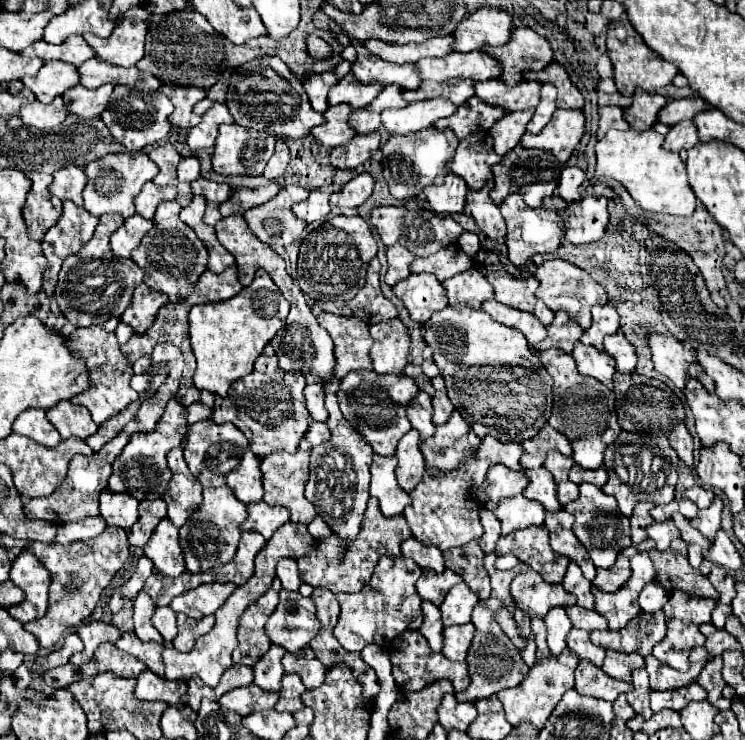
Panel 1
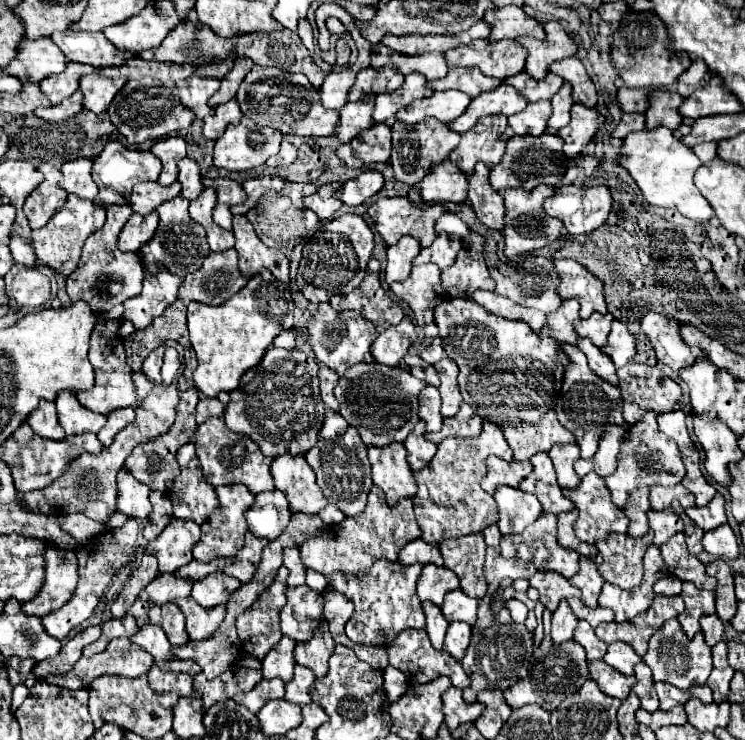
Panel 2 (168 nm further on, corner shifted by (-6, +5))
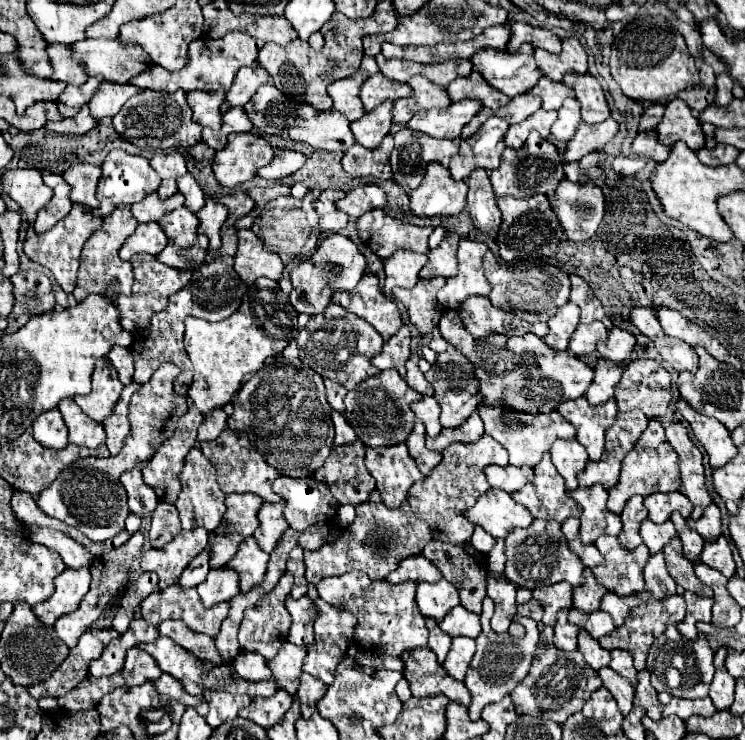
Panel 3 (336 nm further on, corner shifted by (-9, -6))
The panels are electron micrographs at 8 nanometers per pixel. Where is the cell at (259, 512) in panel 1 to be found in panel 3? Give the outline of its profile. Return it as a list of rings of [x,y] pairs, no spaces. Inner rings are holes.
[[[265,502],[259,510],[259,528],[255,530],[253,538],[257,540],[257,544],[263,552],[273,552],[287,528],[289,528],[289,524],[283,516],[283,504]]]

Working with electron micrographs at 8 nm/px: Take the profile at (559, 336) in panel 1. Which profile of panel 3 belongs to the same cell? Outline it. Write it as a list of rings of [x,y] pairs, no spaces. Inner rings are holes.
[[[567,302],[563,308],[555,312],[555,316],[549,318],[551,332],[543,338],[543,342],[553,350],[567,350],[569,338],[575,332],[577,324],[579,324],[579,306]]]

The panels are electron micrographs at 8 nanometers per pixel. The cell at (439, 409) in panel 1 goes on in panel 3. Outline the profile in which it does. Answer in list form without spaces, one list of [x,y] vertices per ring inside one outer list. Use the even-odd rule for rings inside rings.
[[[447,350],[437,354],[437,366],[433,366],[425,378],[431,382],[435,388],[435,400],[441,406],[441,424],[445,428],[457,428],[463,424],[477,408],[479,404],[479,394],[477,394],[477,382],[473,378],[473,366],[467,358],[463,358],[461,352],[457,350]]]

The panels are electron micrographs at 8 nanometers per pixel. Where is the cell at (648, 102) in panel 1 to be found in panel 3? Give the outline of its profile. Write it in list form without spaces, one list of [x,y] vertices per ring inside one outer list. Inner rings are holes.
[[[679,98],[665,104],[665,114],[657,124],[657,140],[665,146],[671,146],[675,140],[683,140],[693,150],[705,146],[705,136],[697,116]]]

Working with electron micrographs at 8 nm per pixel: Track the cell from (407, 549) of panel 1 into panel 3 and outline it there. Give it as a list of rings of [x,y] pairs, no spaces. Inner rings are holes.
[[[423,554],[409,556],[407,560],[403,560],[403,564],[399,564],[399,568],[395,572],[391,572],[391,576],[387,576],[387,580],[393,584],[405,582],[405,580],[439,582],[441,578],[443,576],[441,576],[439,568],[435,568],[435,564],[431,564],[431,560],[427,560]]]

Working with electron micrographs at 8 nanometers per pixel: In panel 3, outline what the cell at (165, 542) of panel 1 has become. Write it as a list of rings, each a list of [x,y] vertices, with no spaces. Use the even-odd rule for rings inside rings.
[[[181,530],[163,548],[151,548],[141,558],[141,568],[159,576],[159,588],[167,588],[177,582],[189,562],[207,546],[207,530]]]

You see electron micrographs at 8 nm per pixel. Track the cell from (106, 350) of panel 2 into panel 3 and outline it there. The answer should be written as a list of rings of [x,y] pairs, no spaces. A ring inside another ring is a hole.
[[[99,358],[93,370],[93,390],[87,396],[77,396],[75,404],[95,422],[103,422],[115,410],[125,386],[119,382],[117,372],[109,358]]]

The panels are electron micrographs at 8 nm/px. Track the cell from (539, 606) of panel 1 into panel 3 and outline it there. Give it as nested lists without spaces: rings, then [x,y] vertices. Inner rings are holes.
[[[551,584],[551,586],[539,586],[533,590],[533,598],[543,606],[545,616],[543,624],[545,626],[555,626],[557,612],[563,608],[573,606],[573,588],[571,584]]]

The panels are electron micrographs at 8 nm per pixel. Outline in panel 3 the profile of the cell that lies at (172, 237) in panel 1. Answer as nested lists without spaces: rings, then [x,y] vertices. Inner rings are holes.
[[[185,206],[165,214],[159,220],[159,226],[167,234],[169,242],[157,258],[177,270],[197,270],[205,264],[205,254],[209,240],[197,232],[199,220]]]

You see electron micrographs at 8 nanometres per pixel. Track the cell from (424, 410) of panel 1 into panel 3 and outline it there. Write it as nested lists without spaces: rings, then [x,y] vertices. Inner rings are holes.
[[[425,396],[423,400],[415,402],[415,404],[413,404],[413,412],[415,412],[415,416],[425,424],[427,436],[431,436],[431,438],[439,436],[439,432],[441,432],[441,428],[443,428],[441,422],[439,422],[441,408],[439,408],[439,404],[437,404],[437,400],[435,400],[433,396]]]

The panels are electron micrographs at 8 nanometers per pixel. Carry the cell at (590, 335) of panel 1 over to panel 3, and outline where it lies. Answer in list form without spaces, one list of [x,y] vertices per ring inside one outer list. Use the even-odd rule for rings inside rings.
[[[595,322],[595,324],[579,324],[577,330],[571,336],[569,342],[569,350],[575,352],[577,356],[581,354],[591,354],[597,348],[597,342],[607,340],[607,328],[603,322]]]

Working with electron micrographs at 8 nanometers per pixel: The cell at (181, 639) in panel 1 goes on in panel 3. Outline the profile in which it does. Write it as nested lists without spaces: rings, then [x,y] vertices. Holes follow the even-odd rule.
[[[169,586],[159,594],[149,594],[141,602],[141,612],[149,624],[159,624],[163,620],[183,620],[193,632],[215,638],[221,622],[227,618],[229,606],[219,604],[207,610],[203,608],[195,588],[181,590],[179,586]]]

